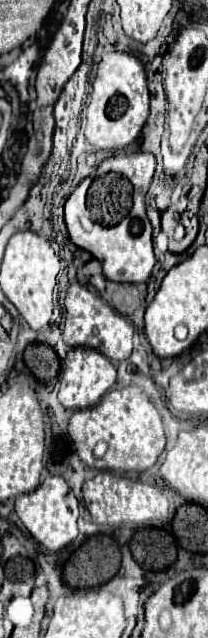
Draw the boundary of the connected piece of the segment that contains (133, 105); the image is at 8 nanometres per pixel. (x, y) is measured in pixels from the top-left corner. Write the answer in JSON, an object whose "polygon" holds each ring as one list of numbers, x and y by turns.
{"polygon":[[104,52,96,68,94,90,86,108,86,138,96,150,118,150,132,144,148,118,150,92,142,62,126,52]]}

